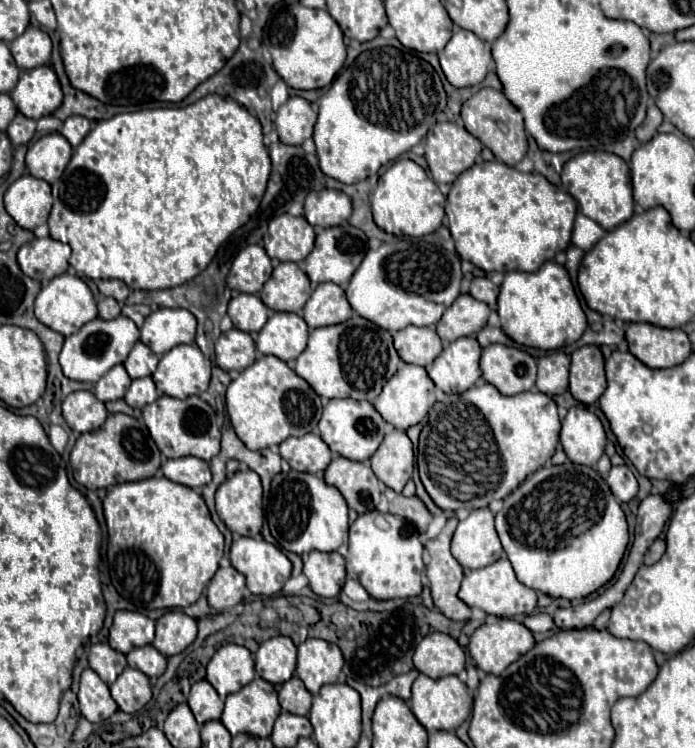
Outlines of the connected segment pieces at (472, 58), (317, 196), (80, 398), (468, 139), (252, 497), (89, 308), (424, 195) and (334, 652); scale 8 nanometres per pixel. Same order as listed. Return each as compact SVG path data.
M455 30L447 46L439 52L441 68L455 88L479 84L489 70L491 52L473 32Z
M323 188L305 198L305 218L311 226L341 226L351 216L351 198L345 192Z
M79 390L79 392L71 392L63 400L63 418L73 432L83 434L103 426L107 418L107 410L105 404L95 398L93 392Z
M453 122L439 124L425 136L425 160L437 184L453 184L461 172L475 164L481 150L481 142Z
M253 470L235 472L215 494L217 514L231 532L257 538L263 526L261 496L261 480Z
M61 274L61 276L49 280L49 284L45 284L41 288L41 292L35 300L35 316L39 322L49 326L51 330L55 330L63 336L71 336L75 332L79 332L87 322L97 318L97 304L93 300L89 286L79 276Z
M413 160L393 162L379 178L377 188L371 194L373 220L375 224L395 236L425 236L435 232L445 216L445 196L439 192L437 184L425 174L425 170Z
M307 638L303 644L299 644L295 674L303 680L311 694L317 694L325 684L335 684L341 668L343 654L339 646L317 638Z

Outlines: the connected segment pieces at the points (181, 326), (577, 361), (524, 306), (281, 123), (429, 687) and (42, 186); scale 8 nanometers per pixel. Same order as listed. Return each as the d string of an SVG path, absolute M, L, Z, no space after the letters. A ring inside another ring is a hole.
M159 308L145 318L141 326L141 342L149 346L157 356L163 356L179 344L191 344L195 340L197 320L183 308Z
M583 346L571 354L569 392L581 404L593 404L605 392L603 354L599 346Z
M553 260L545 262L539 272L507 272L497 304L503 332L519 346L559 350L577 342L587 328L587 318L581 310L569 274Z
M291 96L275 114L275 130L283 144L299 146L313 136L317 114L311 104L299 96Z
M419 674L413 682L413 696L411 696L411 712L415 718L431 732L431 730L455 730L459 728L471 714L473 696L469 688L457 676L445 676L433 680L425 674Z
M31 174L15 180L5 192L7 214L25 230L47 224L51 204L51 186L45 180L33 178Z

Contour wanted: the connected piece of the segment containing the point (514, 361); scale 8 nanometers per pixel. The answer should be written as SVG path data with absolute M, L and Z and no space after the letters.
M489 344L481 354L481 372L503 396L515 396L535 386L537 364L521 348Z

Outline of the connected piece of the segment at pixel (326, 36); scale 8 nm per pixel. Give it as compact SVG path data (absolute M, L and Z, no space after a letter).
M279 2L263 30L263 46L269 50L277 74L295 90L329 86L345 62L345 42L339 24L327 10L305 8L299 2Z

